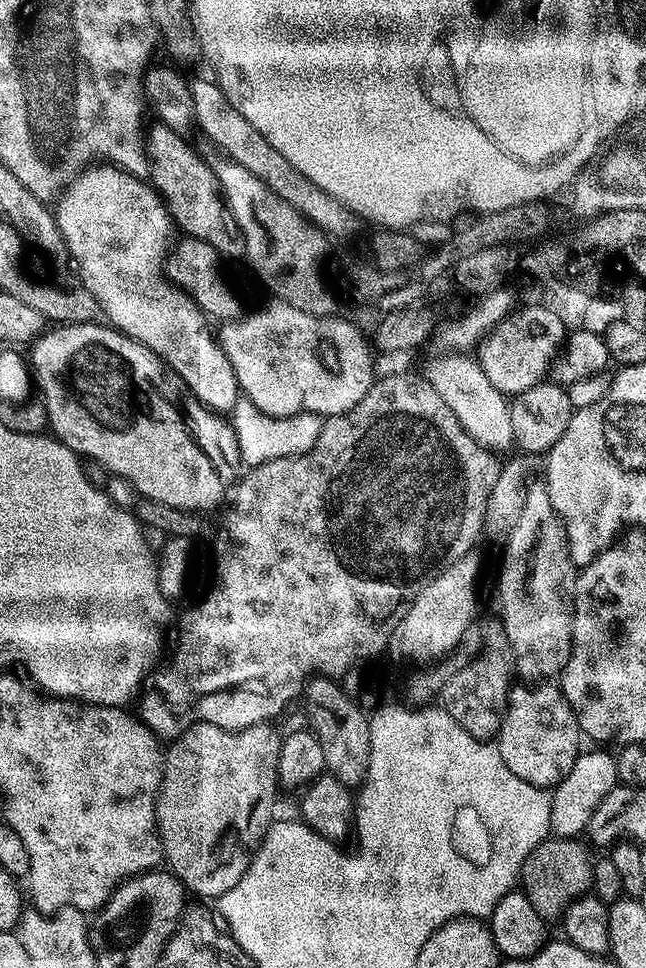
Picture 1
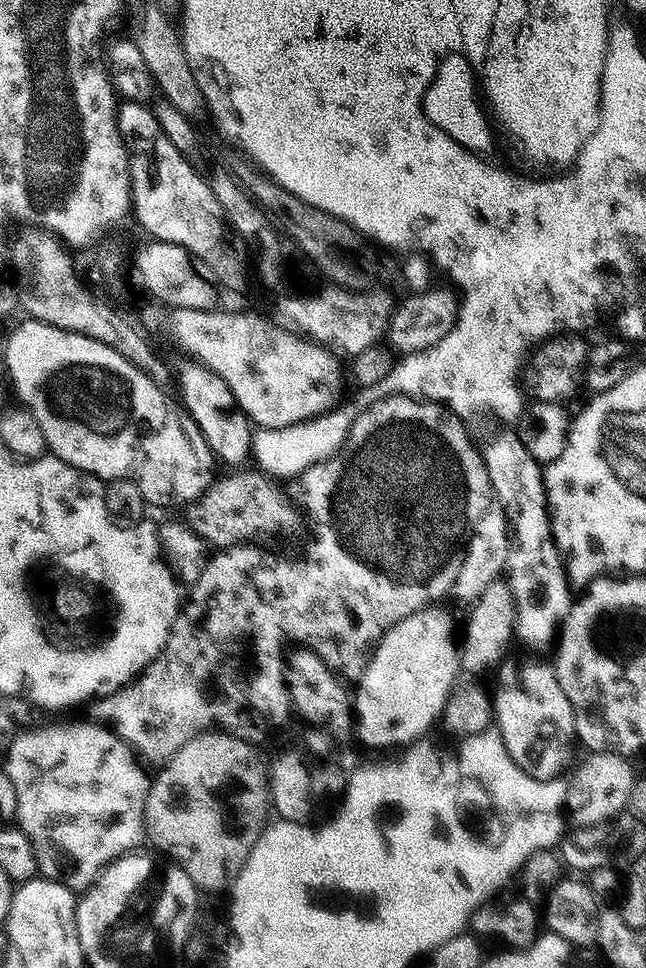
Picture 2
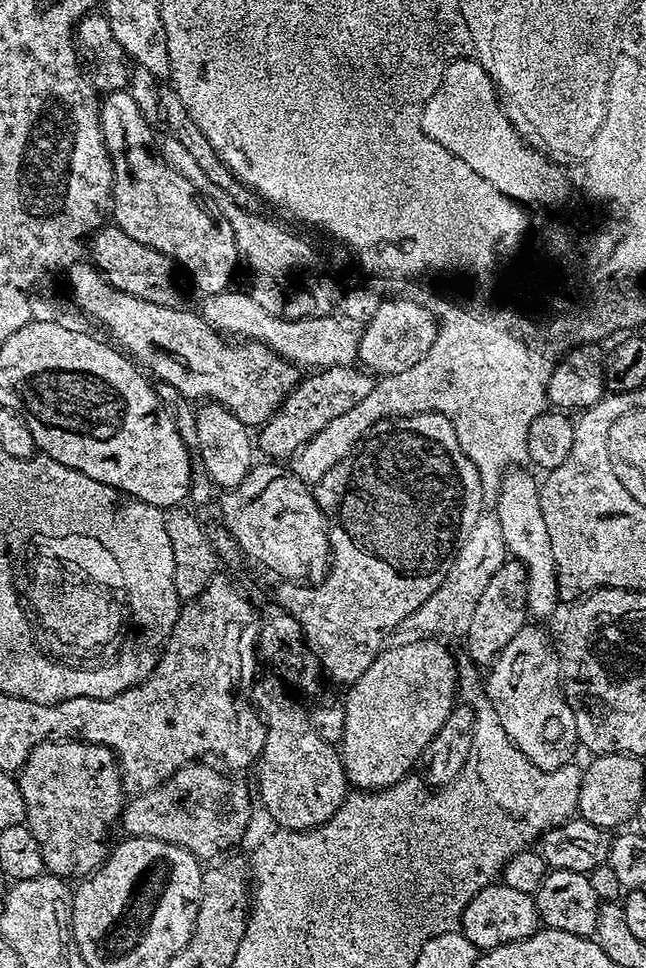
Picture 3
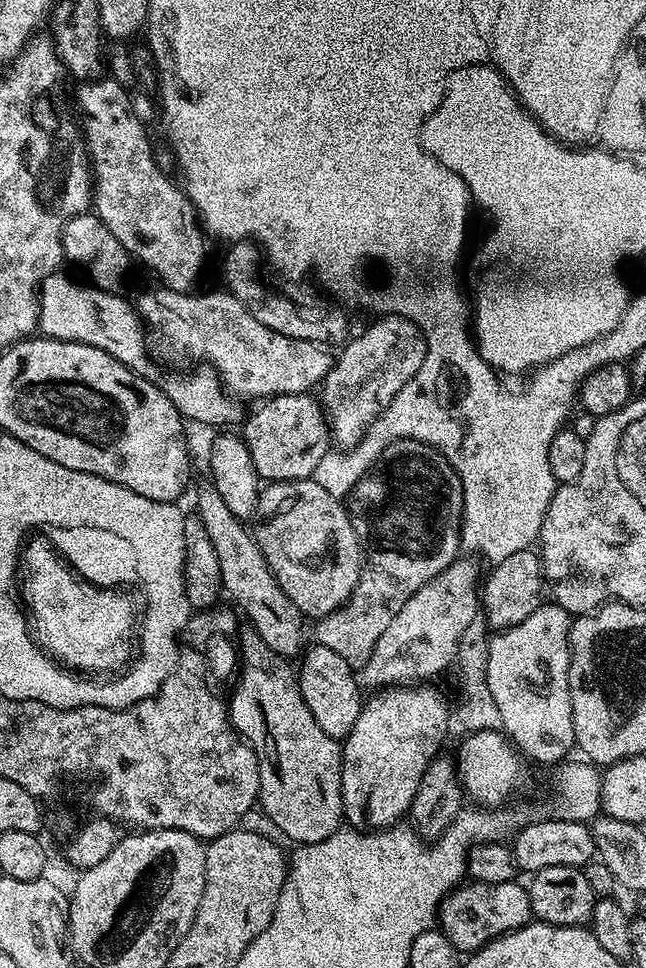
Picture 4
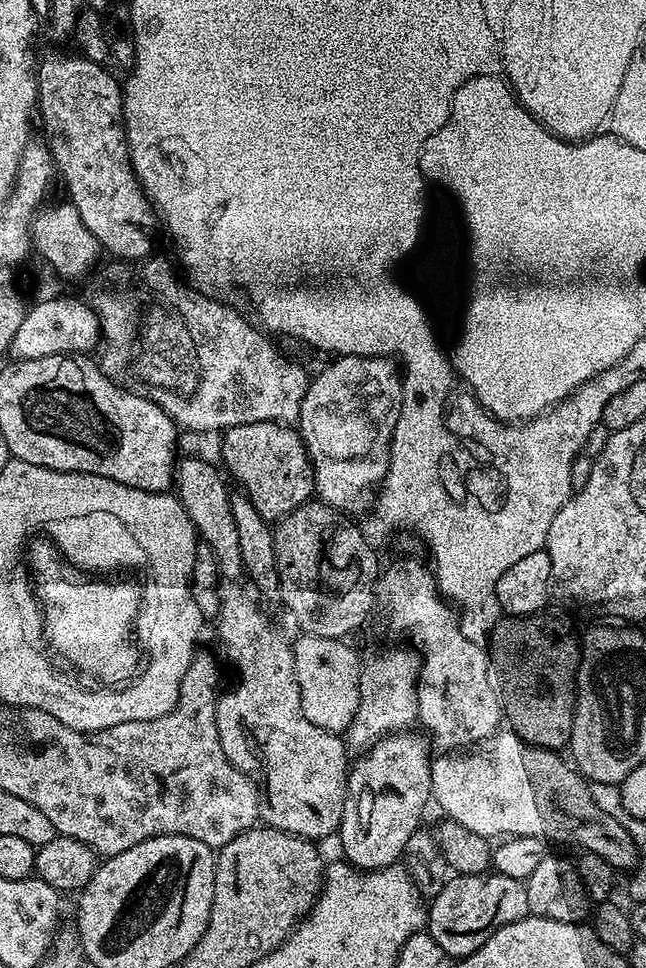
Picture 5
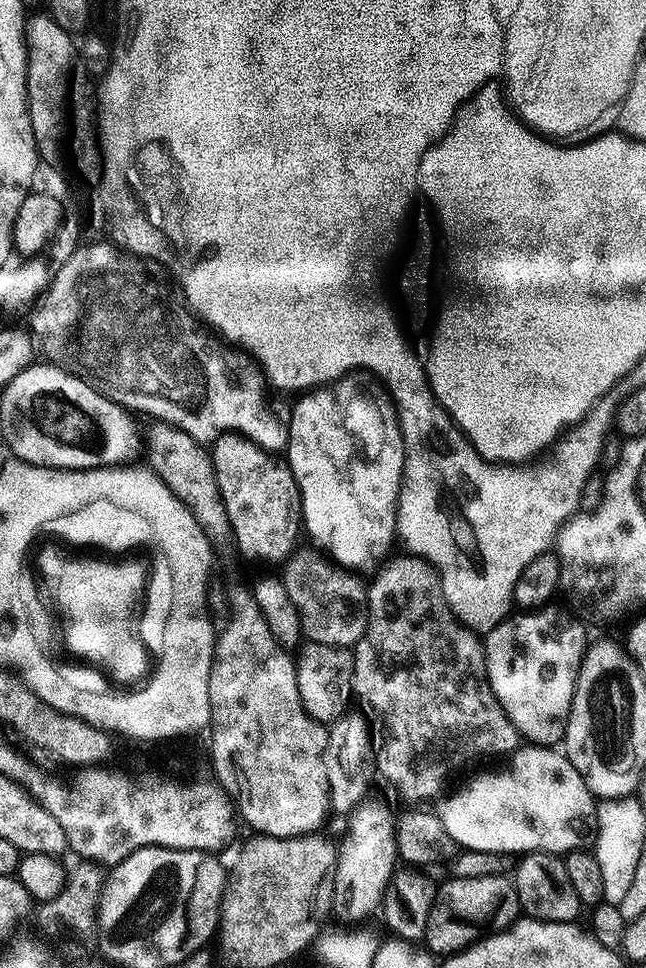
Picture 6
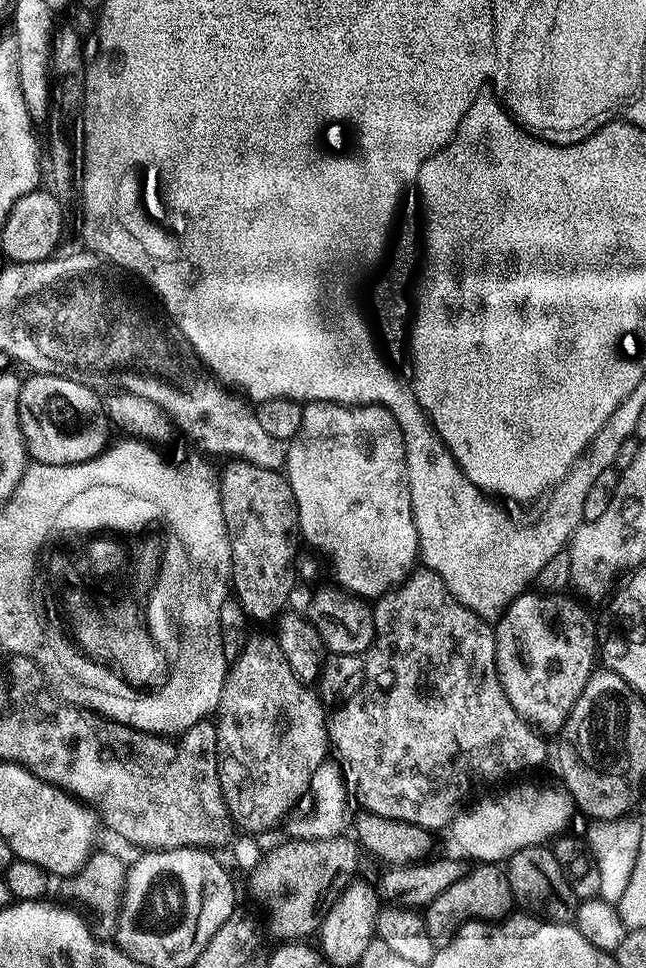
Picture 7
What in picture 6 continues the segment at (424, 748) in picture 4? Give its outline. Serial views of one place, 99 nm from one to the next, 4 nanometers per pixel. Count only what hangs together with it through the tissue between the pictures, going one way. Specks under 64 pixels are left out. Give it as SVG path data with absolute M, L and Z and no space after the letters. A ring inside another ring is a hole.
M365 798L353 808L347 817L348 833L344 841L339 841L336 853L336 877L332 891L332 906L335 915L346 920L360 922L376 908L381 907L382 901L393 883L392 871L398 863L396 847L397 817L380 800Z

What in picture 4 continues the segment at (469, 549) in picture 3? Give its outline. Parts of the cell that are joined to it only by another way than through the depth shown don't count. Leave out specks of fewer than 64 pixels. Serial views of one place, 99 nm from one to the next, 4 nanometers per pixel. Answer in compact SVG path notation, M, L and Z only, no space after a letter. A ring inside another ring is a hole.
M458 558L426 586L416 591L394 616L390 625L383 630L378 642L375 643L374 650L371 651L370 658L361 669L360 678L363 685L385 688L424 682L444 671L448 666L450 668L455 663L456 652L460 648L460 639L465 636L466 630L479 617L481 604L478 568L472 561Z

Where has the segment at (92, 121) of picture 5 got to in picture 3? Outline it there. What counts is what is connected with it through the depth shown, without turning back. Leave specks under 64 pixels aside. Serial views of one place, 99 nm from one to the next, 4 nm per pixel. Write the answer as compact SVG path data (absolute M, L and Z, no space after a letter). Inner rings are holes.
M126 90L107 93L99 106L100 129L112 158L110 216L115 227L130 234L134 242L142 242L142 246L150 246L166 254L181 269L184 267L200 294L213 296L229 291L236 263L239 265L242 260L230 222L213 215L190 180L160 156L154 140L152 144L153 125Z

